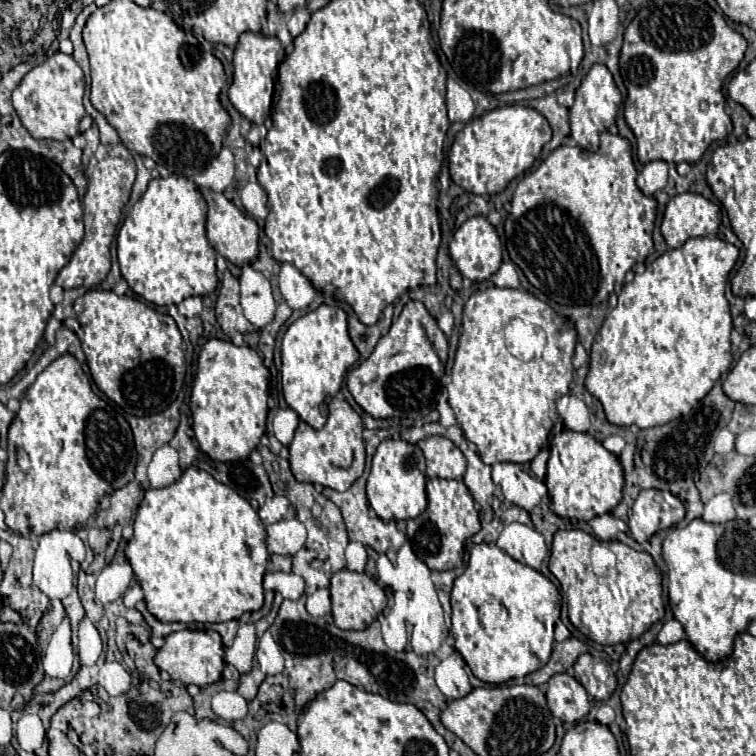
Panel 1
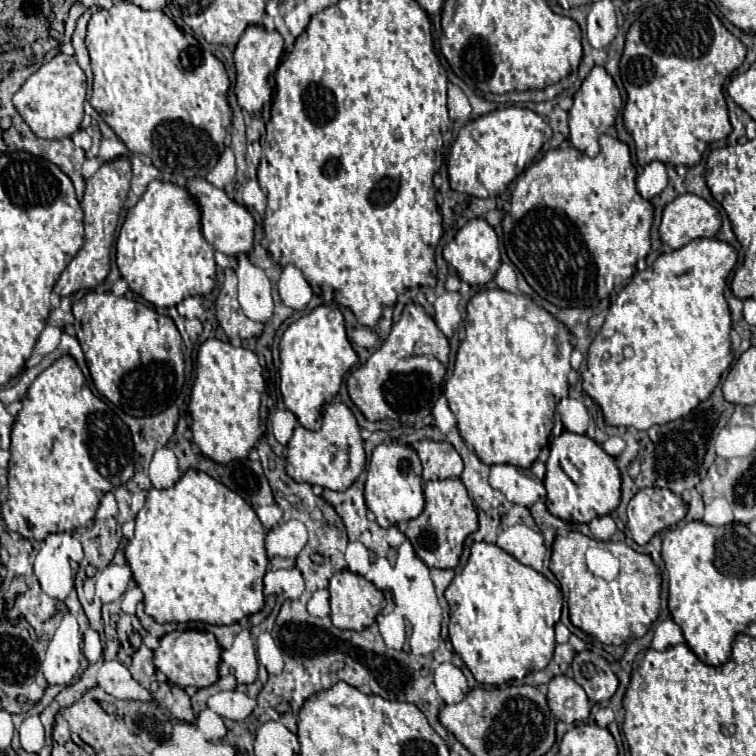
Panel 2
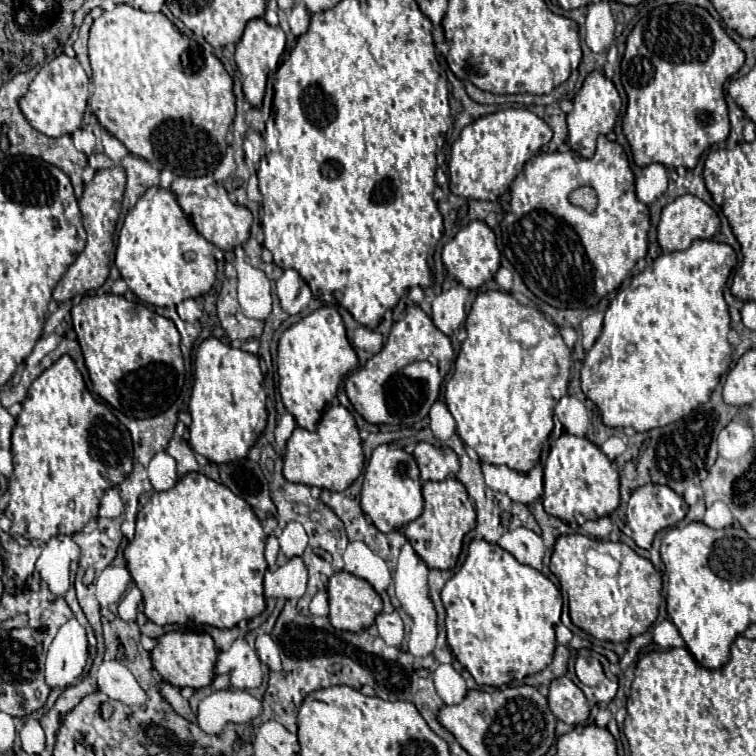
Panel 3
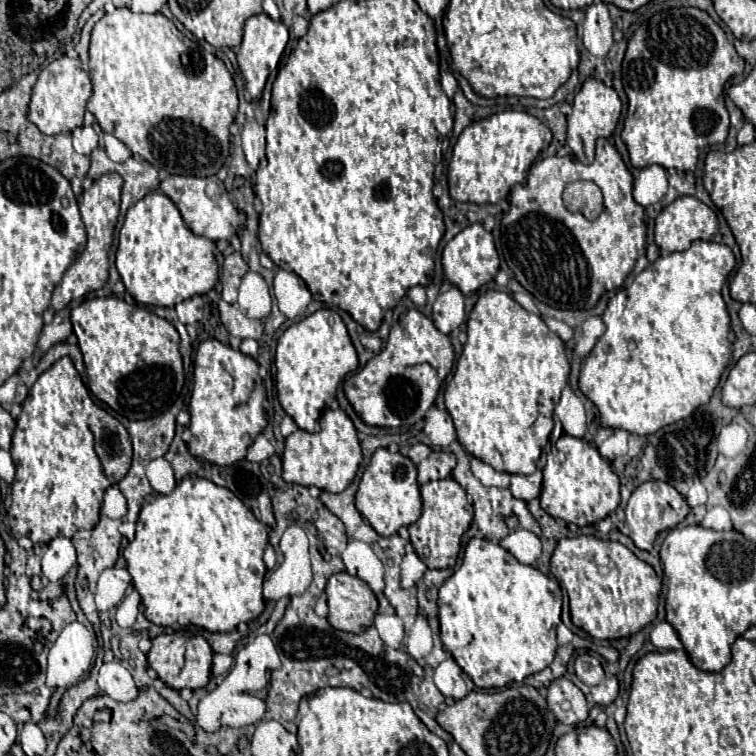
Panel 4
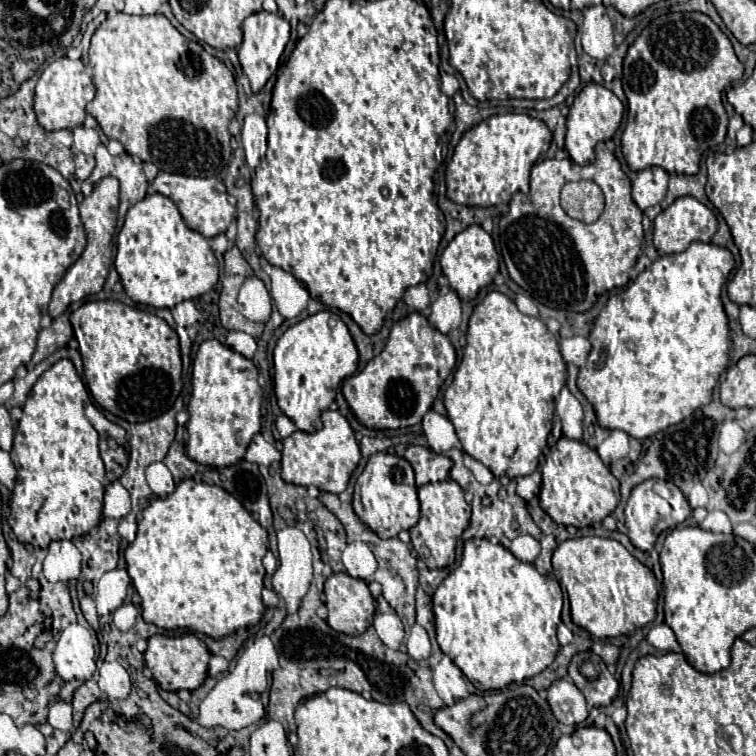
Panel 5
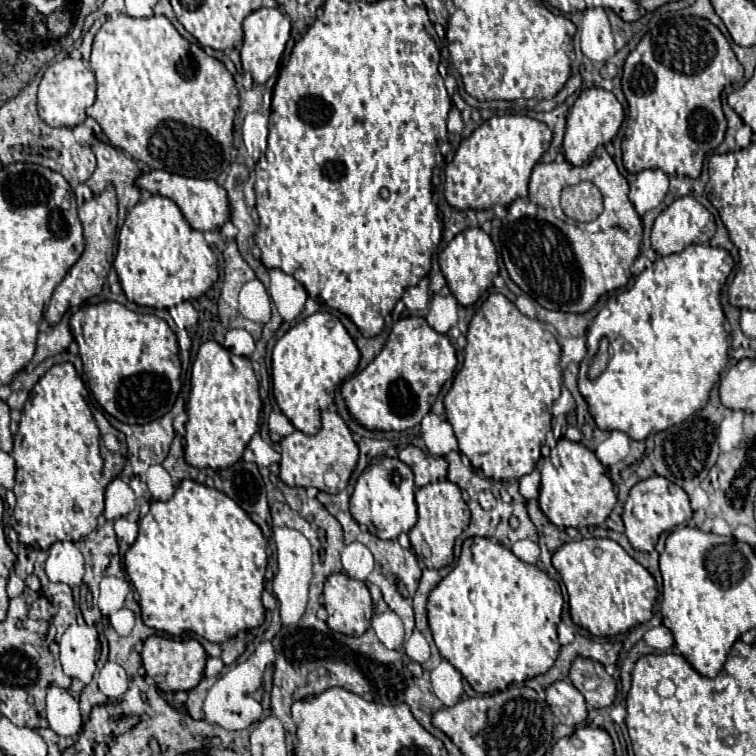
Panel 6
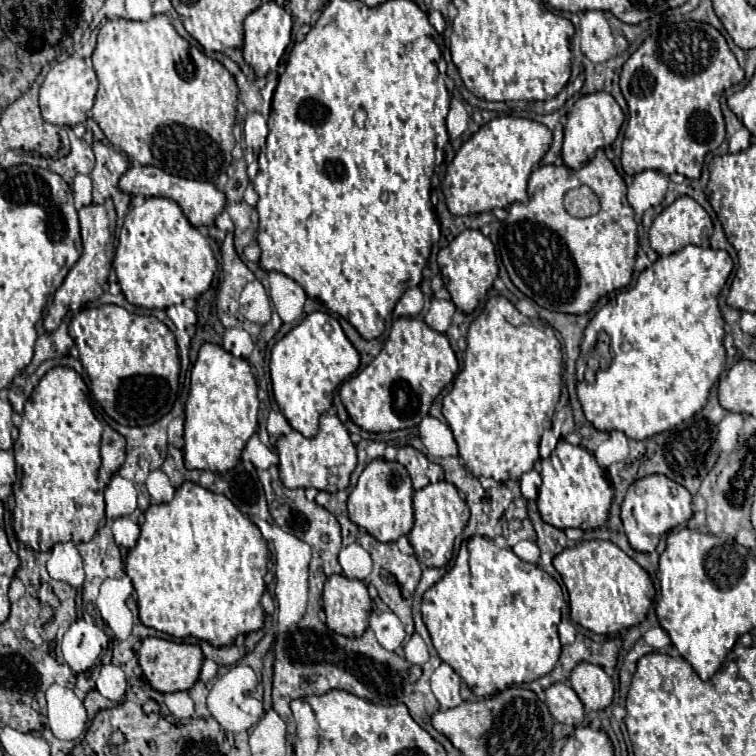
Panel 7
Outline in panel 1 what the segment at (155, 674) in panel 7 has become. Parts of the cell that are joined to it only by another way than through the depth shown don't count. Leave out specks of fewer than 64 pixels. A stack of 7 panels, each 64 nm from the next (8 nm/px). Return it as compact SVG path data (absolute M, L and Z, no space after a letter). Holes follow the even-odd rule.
M182 630L182 632L172 632L170 636L164 638L164 646L156 652L154 662L160 670L168 672L174 682L182 684L196 684L200 688L214 684L222 678L222 668L224 668L224 644L220 634L214 630Z

